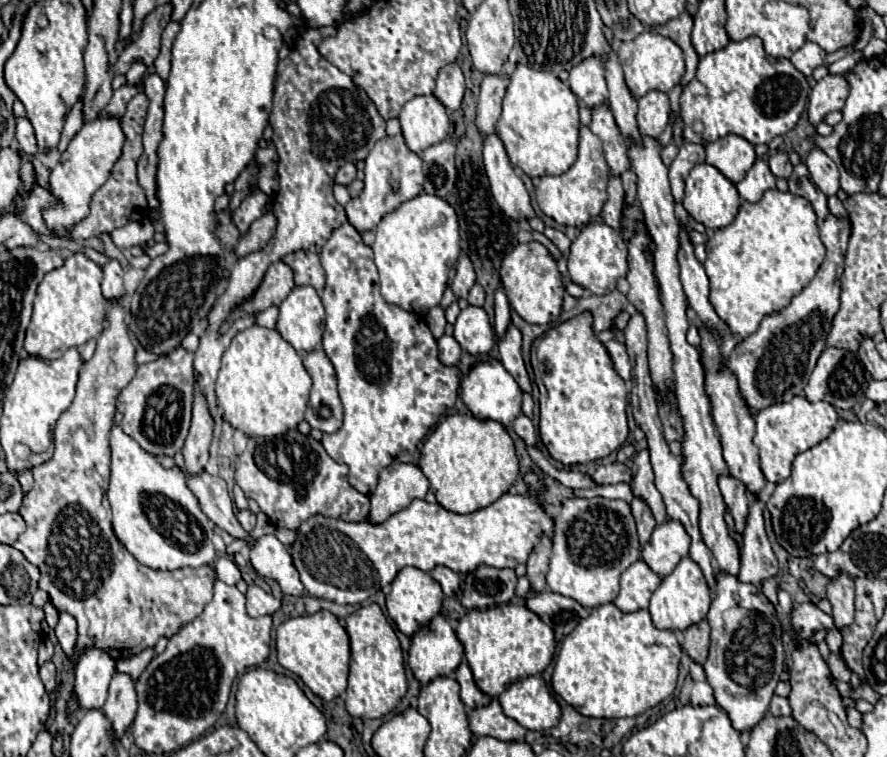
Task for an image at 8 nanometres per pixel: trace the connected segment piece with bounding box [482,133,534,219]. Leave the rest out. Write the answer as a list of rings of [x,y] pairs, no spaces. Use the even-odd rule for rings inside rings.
[[[496,133],[484,137],[484,169],[490,179],[490,191],[500,205],[500,209],[512,219],[530,219],[534,217],[534,209],[530,205],[530,195],[516,175],[504,143]]]

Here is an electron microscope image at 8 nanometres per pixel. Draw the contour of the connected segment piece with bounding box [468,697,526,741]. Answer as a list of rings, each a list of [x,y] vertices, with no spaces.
[[[492,697],[486,707],[476,707],[474,711],[468,711],[468,723],[472,733],[478,737],[490,735],[502,741],[520,741],[526,733],[526,729],[518,721],[504,715],[496,697]]]

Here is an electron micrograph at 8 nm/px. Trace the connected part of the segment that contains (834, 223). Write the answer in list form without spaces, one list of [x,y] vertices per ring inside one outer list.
[[[828,215],[824,221],[820,221],[820,239],[826,245],[826,259],[820,265],[816,277],[802,289],[800,295],[796,295],[792,299],[792,303],[788,307],[784,307],[782,311],[776,311],[774,315],[766,315],[766,319],[762,319],[762,323],[760,323],[760,329],[756,333],[752,333],[750,337],[742,339],[730,353],[728,369],[738,377],[740,391],[742,391],[750,409],[760,411],[768,405],[790,401],[796,395],[804,395],[804,385],[806,385],[820,353],[826,349],[826,337],[828,337],[832,319],[840,307],[840,275],[844,269],[844,253],[848,247],[848,237],[850,237],[850,223],[846,219]]]

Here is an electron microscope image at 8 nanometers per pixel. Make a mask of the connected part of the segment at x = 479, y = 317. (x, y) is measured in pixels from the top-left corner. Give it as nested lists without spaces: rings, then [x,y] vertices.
[[[474,305],[462,309],[454,323],[454,339],[472,355],[488,353],[494,345],[494,329],[490,325],[488,313]]]

